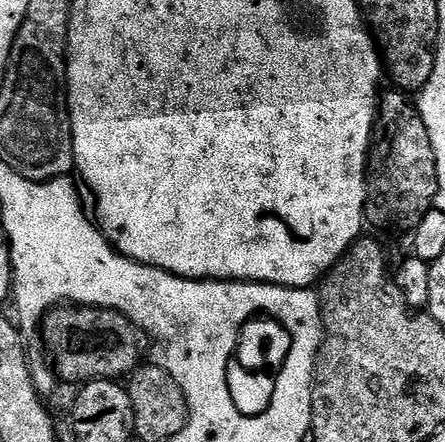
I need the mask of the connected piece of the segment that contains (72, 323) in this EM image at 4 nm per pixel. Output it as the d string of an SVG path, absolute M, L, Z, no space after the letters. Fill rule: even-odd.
M62 304L43 319L48 361L58 379L84 384L99 378L121 380L137 369L141 358L142 335L126 314L102 306ZM53 361L53 362L52 362Z

